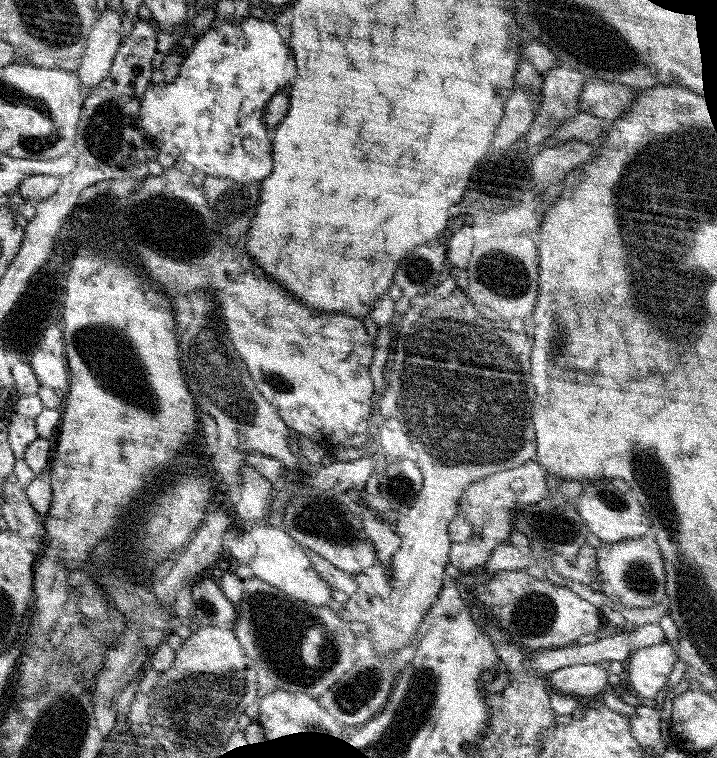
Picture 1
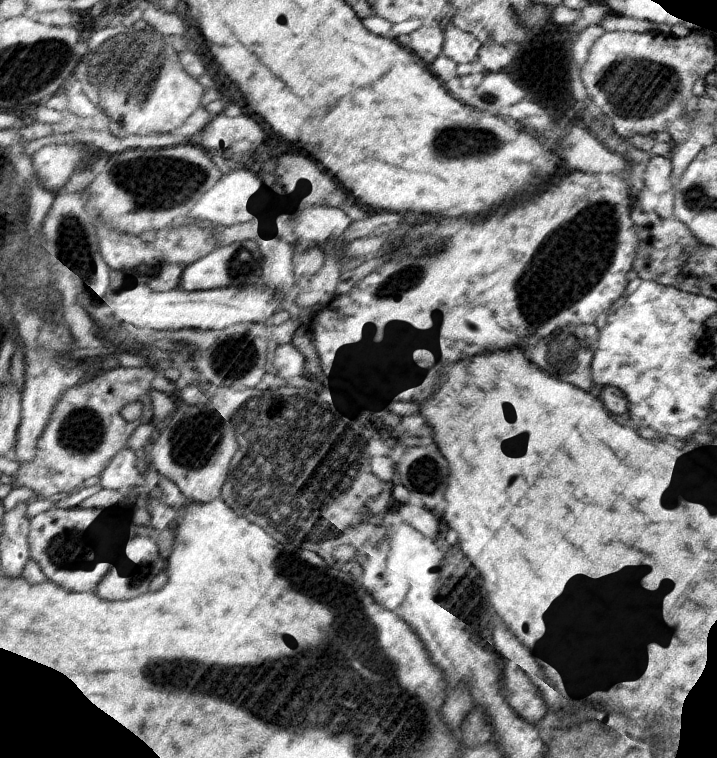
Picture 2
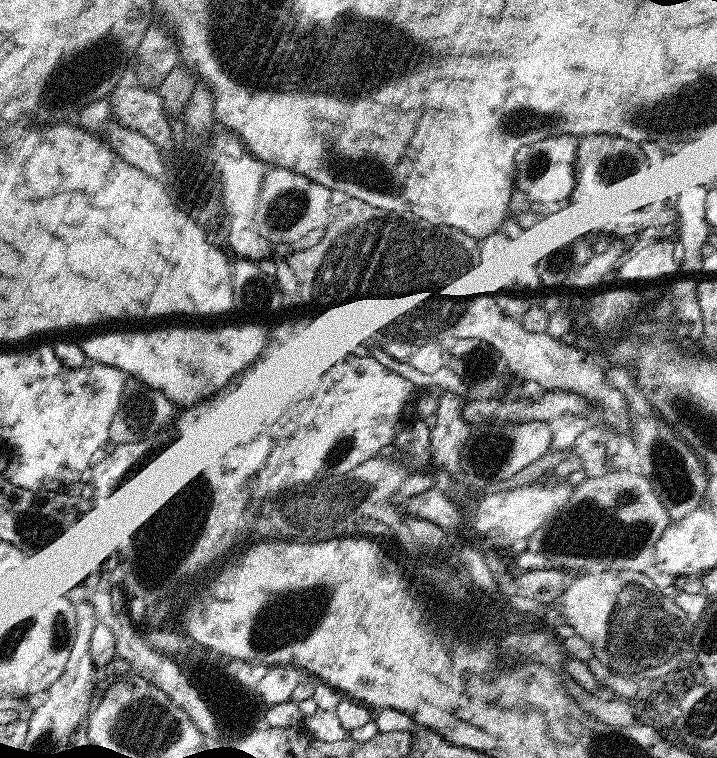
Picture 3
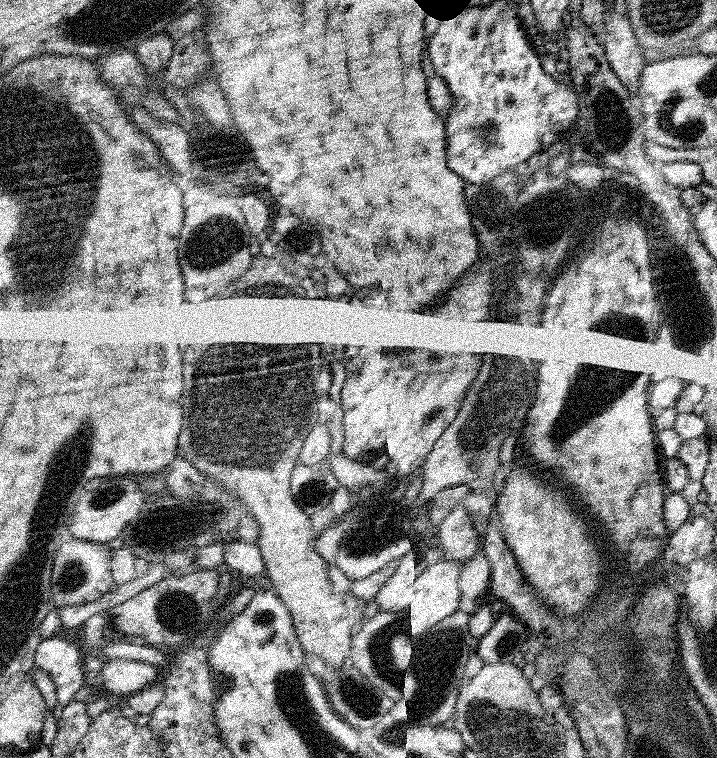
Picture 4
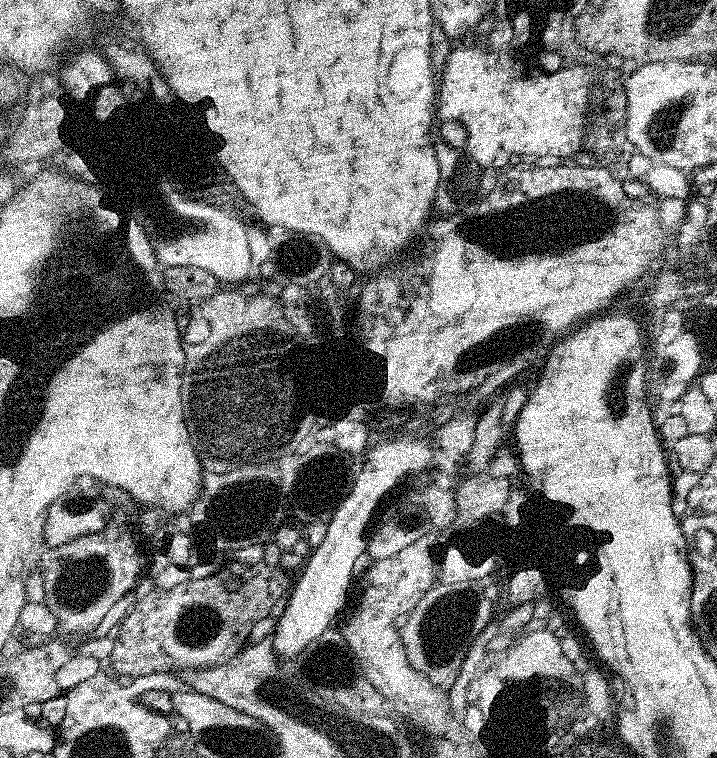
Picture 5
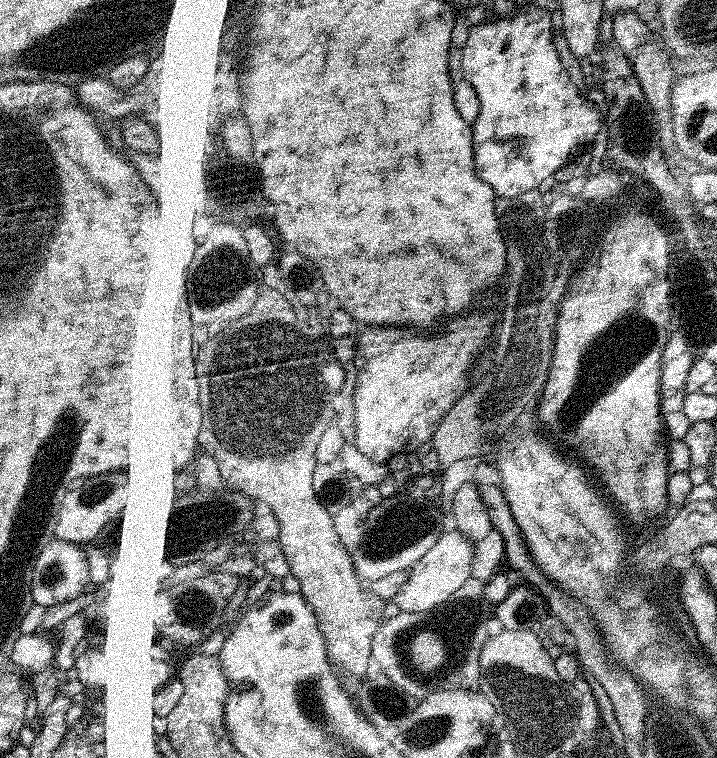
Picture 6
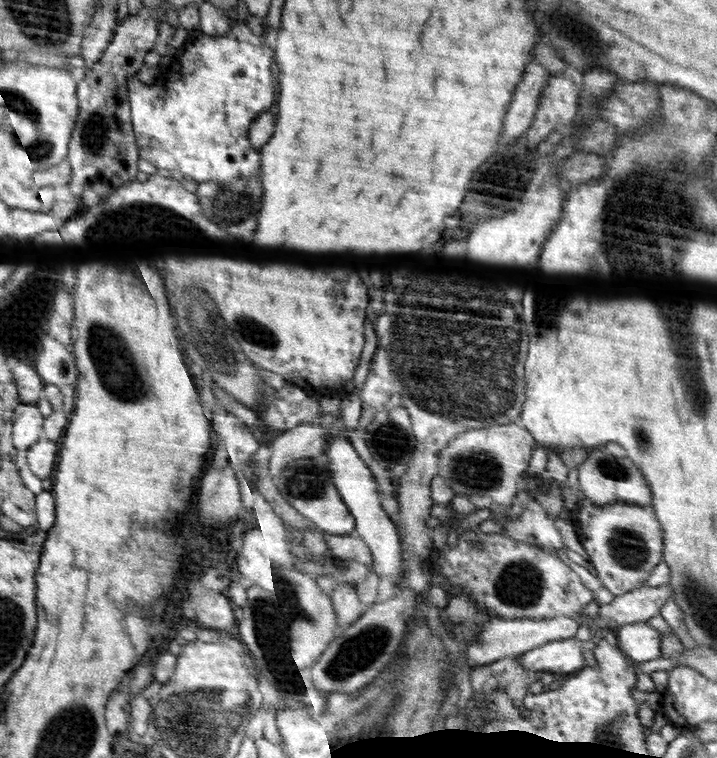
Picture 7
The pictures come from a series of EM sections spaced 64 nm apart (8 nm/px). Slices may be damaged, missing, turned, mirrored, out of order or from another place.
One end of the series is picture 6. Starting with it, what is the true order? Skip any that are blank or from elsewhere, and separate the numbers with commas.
6, 4, 1, 3, 7, 2, 5

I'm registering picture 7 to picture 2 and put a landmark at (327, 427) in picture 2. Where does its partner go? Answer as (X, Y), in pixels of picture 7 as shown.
(411, 322)

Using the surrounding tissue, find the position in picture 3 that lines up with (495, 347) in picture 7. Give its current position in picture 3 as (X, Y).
(407, 247)

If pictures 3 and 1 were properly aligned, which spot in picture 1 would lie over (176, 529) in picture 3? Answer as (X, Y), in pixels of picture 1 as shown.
(163, 235)

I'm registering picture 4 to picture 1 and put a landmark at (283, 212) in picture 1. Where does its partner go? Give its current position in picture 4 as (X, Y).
(435, 210)

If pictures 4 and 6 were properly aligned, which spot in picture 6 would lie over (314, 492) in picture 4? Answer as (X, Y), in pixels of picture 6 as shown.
(337, 490)

